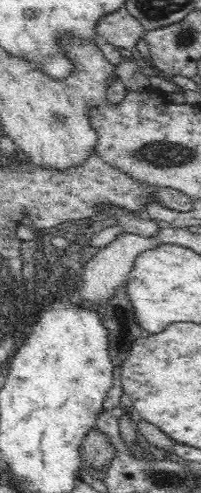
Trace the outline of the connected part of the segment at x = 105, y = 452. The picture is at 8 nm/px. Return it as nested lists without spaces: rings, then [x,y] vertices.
[[[94,427],[81,445],[81,467],[91,471],[108,471],[116,459],[116,446],[110,436]]]

